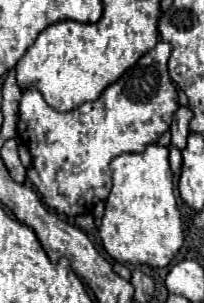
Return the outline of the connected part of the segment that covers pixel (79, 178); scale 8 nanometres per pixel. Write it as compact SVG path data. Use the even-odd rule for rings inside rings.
M159 42L141 60L111 84L99 100L85 102L81 108L61 114L55 112L39 90L25 90L19 104L17 132L29 148L33 164L27 178L37 186L45 204L61 216L89 214L111 190L109 162L123 152L143 152L147 144L157 142L179 108L175 84L161 84L167 78L167 60L171 46Z

